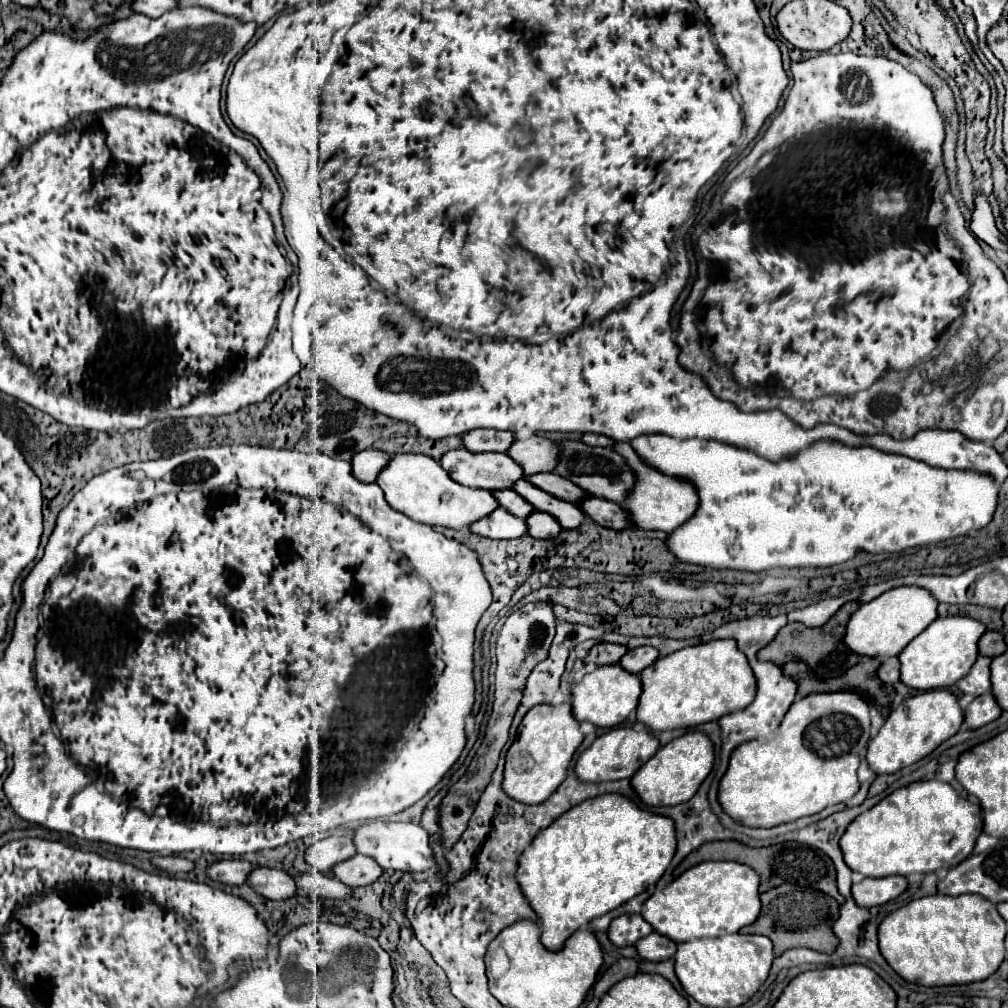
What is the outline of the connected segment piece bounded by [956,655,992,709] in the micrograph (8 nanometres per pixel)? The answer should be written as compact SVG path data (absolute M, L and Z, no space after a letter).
M980 655L978 661L976 661L976 665L972 667L972 671L968 673L968 677L962 677L956 683L962 693L962 697L959 699L959 704L962 709L967 708L978 695L992 691L992 683L990 683L990 663L992 663L990 657Z

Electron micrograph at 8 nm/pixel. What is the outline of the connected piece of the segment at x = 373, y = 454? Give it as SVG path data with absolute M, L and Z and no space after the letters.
M366 449L362 453L358 453L352 459L352 471L354 477L364 481L364 483L376 483L380 469L384 469L390 463L390 455L384 451L376 451L376 449Z

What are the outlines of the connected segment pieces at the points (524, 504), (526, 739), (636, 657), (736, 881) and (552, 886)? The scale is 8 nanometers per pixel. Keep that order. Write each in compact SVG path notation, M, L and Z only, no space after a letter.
M504 489L504 491L496 491L494 493L496 501L506 507L512 515L528 519L528 513L534 513L536 509L532 505L528 505L528 501L524 501L524 497L520 497L518 493L514 493L512 489Z
M570 703L532 707L524 715L520 723L520 733L506 753L502 789L520 803L544 803L556 791L560 781L566 779L570 761L582 741L584 735L580 731L580 721L574 719Z
M642 645L642 647L636 647L636 649L628 651L628 653L622 657L620 665L622 665L626 671L630 671L630 673L642 673L642 671L644 671L648 665L652 665L656 659L658 659L658 649L654 649L654 647L650 647L650 645Z
M704 861L684 871L662 891L656 891L642 909L642 917L654 927L656 933L670 937L676 943L720 937L738 933L742 927L752 925L760 915L760 877L758 873L736 861Z
M620 793L592 797L560 815L554 825L536 835L532 845L520 857L518 867L518 883L522 893L526 895L532 909L542 917L544 947L558 951L576 929L656 885L676 855L676 845L676 827L670 817L644 811Z

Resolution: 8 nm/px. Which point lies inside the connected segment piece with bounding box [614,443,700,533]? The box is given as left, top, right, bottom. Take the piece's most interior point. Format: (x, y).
(659, 502)

